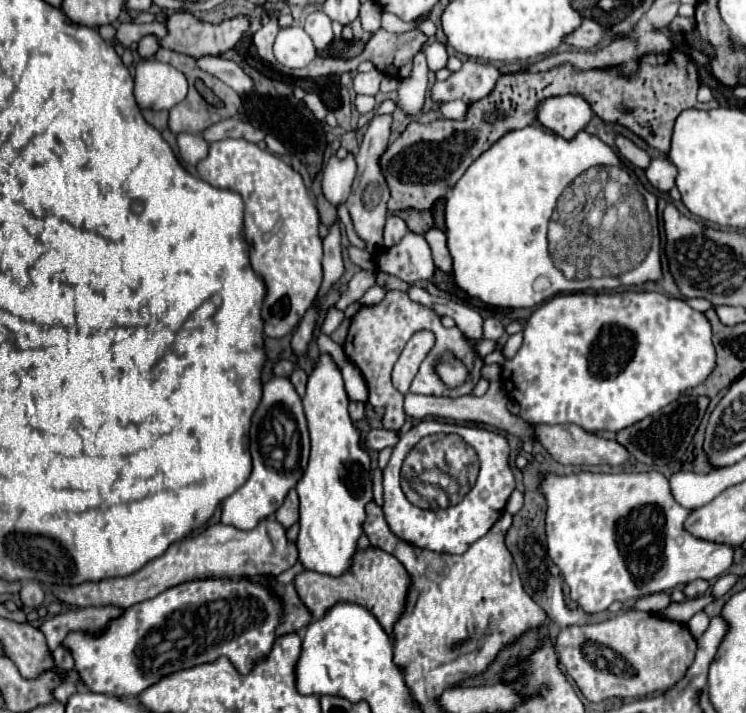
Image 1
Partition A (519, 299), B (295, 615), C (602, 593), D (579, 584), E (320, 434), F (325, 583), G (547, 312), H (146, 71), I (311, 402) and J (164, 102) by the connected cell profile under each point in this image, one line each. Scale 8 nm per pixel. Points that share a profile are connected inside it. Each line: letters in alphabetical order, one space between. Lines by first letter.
A
B
C D
E I
F
G
H J

